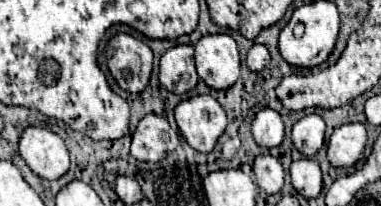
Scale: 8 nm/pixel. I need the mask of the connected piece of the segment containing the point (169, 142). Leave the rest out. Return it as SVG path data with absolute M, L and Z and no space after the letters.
M145 115L131 141L131 155L137 161L155 163L165 159L179 145L179 133L169 127L169 121L159 115Z

